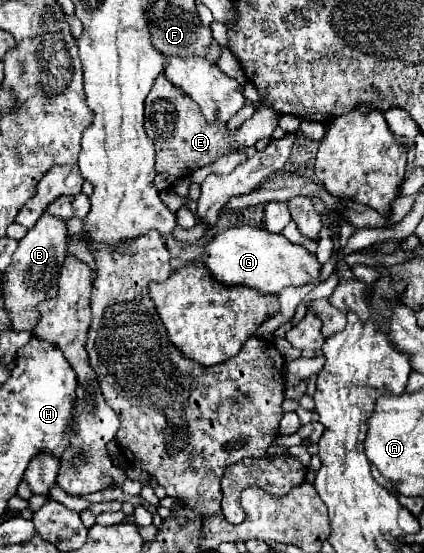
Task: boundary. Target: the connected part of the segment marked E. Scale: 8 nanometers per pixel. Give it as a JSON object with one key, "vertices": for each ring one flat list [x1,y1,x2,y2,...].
{"vertices":[[163,74,157,76,147,100,145,100,145,132,153,140,155,146,155,188,159,192,171,190,179,178,189,178,197,168,207,166,221,158,223,154,231,152,233,148,247,148,255,146,263,138,271,138,273,130,277,128,279,114,267,106,259,104,255,114,245,120,233,136,229,136,229,128,223,122,207,122,197,108,197,102,193,102,187,94,183,94,177,86,173,86]]}

